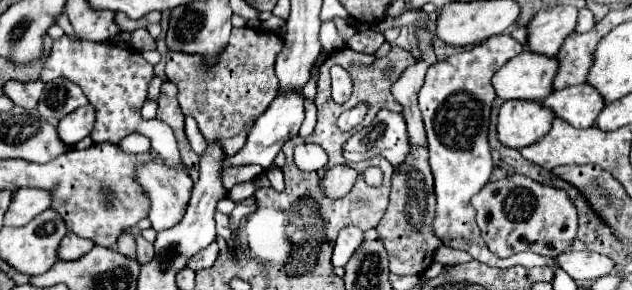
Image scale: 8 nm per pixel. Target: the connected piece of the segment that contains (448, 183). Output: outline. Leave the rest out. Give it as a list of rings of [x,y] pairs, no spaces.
[[[493,36],[471,50],[449,56],[443,62],[433,64],[427,70],[425,84],[419,92],[419,108],[425,122],[427,144],[429,144],[429,162],[435,176],[435,198],[437,210],[433,220],[433,232],[441,238],[441,242],[451,244],[453,248],[469,252],[475,260],[495,266],[495,268],[524,267],[555,267],[557,262],[543,258],[535,252],[514,254],[509,258],[497,258],[481,238],[481,230],[475,222],[475,210],[469,204],[471,196],[477,194],[491,176],[491,154],[487,142],[487,126],[491,102],[497,98],[491,86],[493,74],[513,56],[523,52],[523,44],[513,40],[511,36]]]

